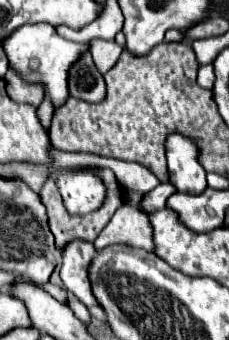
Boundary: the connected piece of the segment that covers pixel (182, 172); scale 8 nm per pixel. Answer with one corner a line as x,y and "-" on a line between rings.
172,132
166,138
166,160
170,184
178,192
196,194
206,188
206,170
198,162
200,150
194,139

